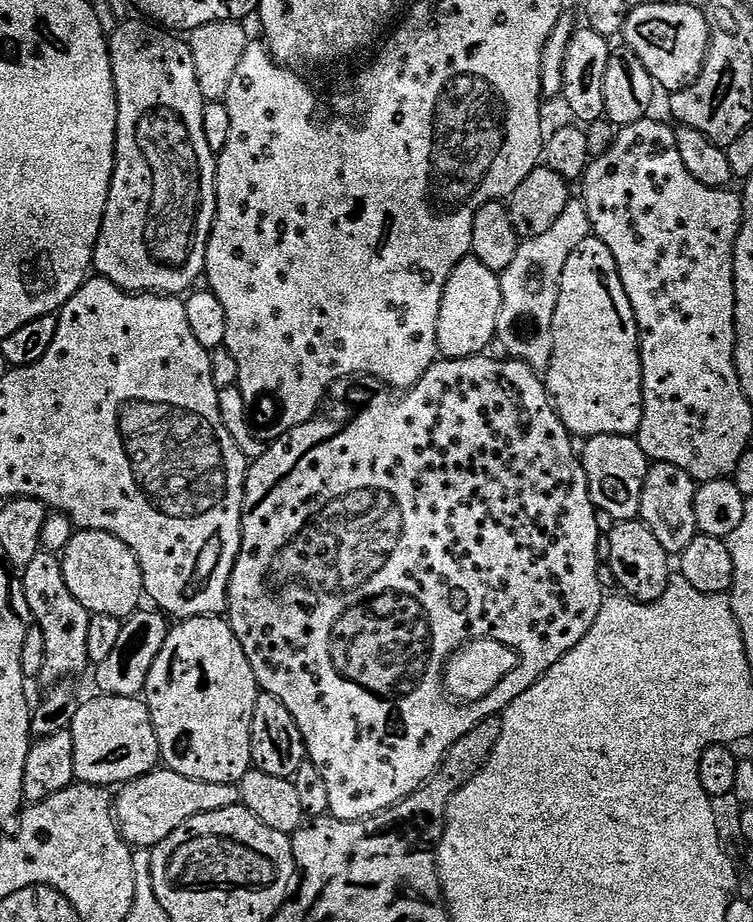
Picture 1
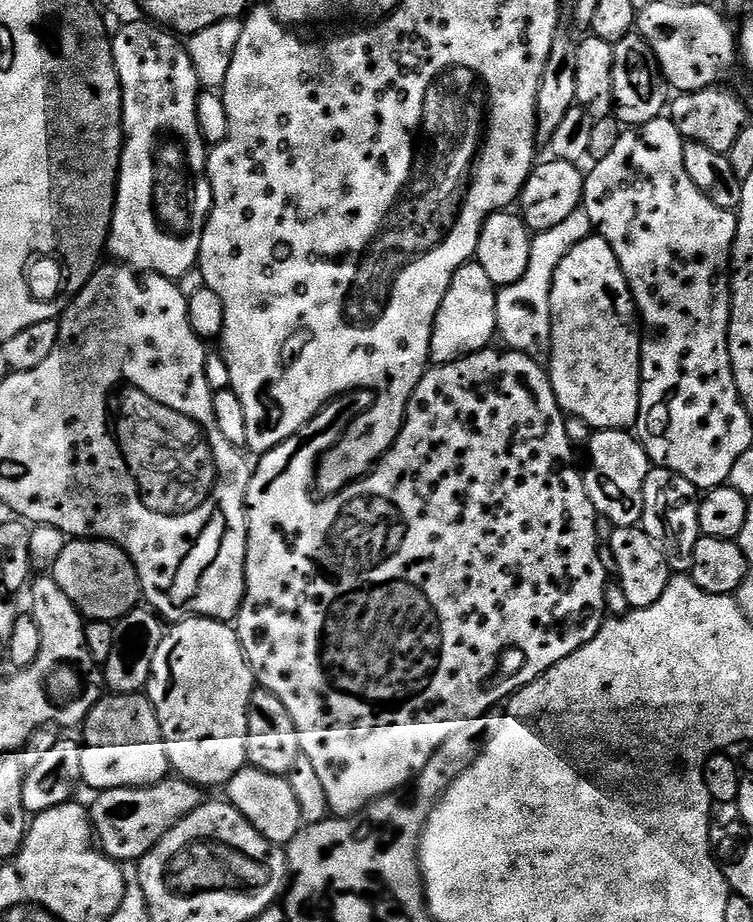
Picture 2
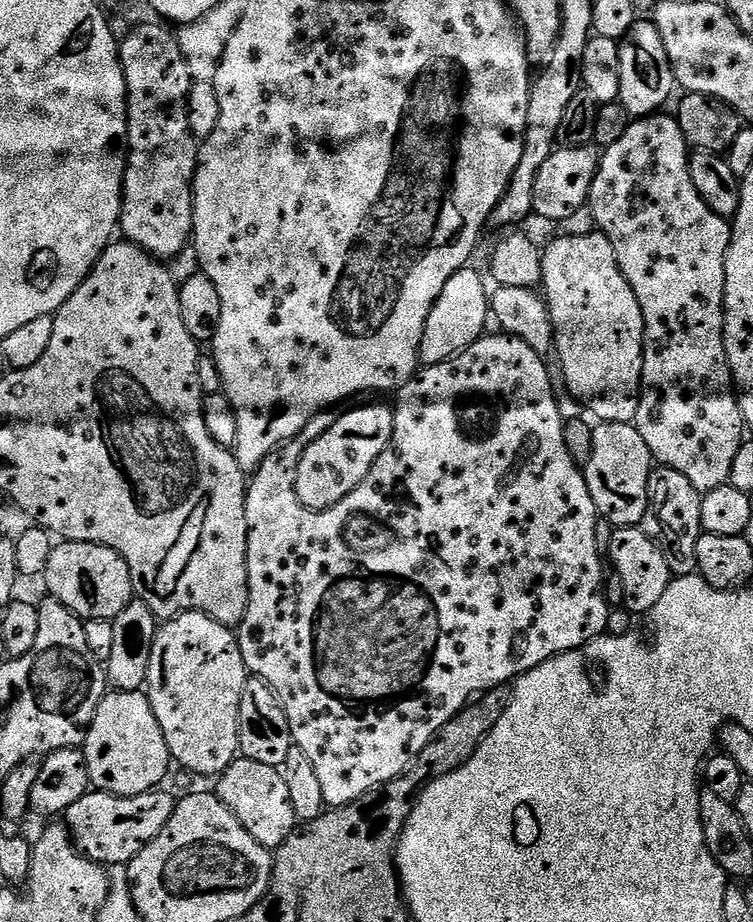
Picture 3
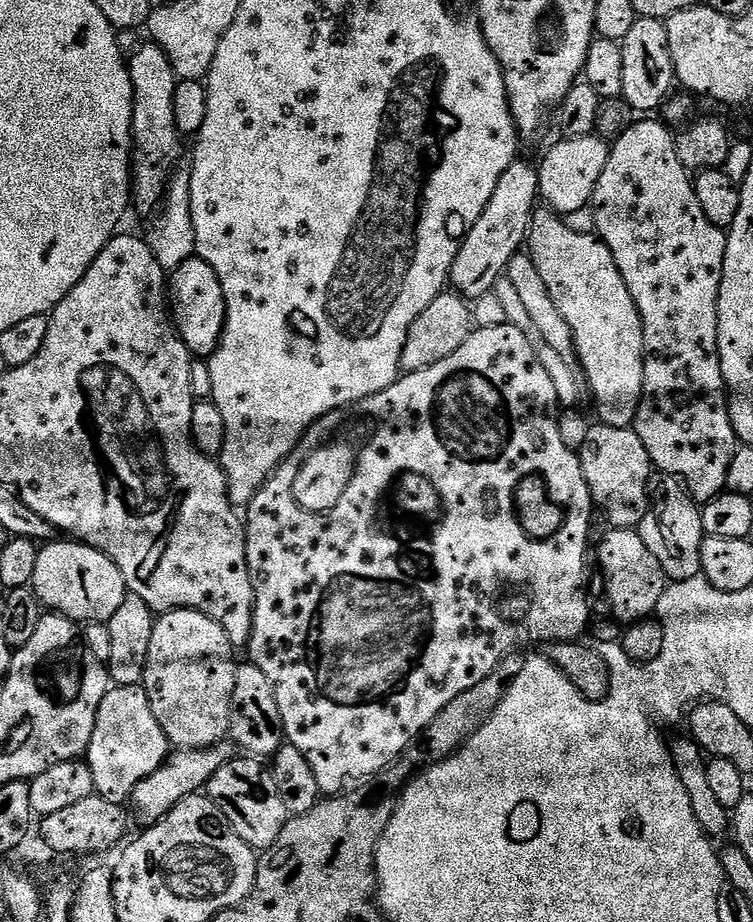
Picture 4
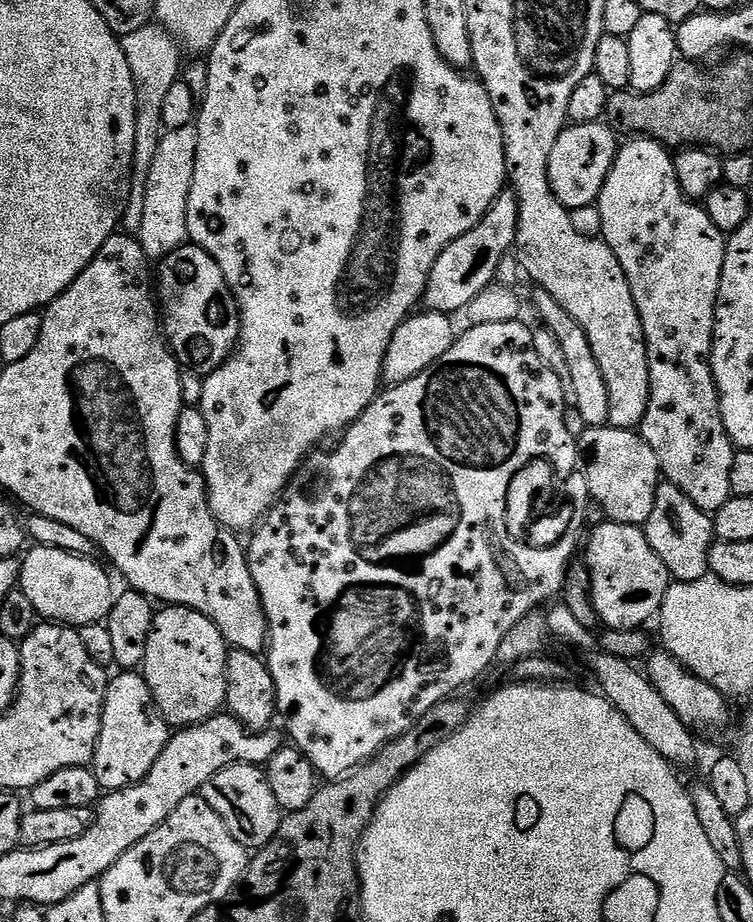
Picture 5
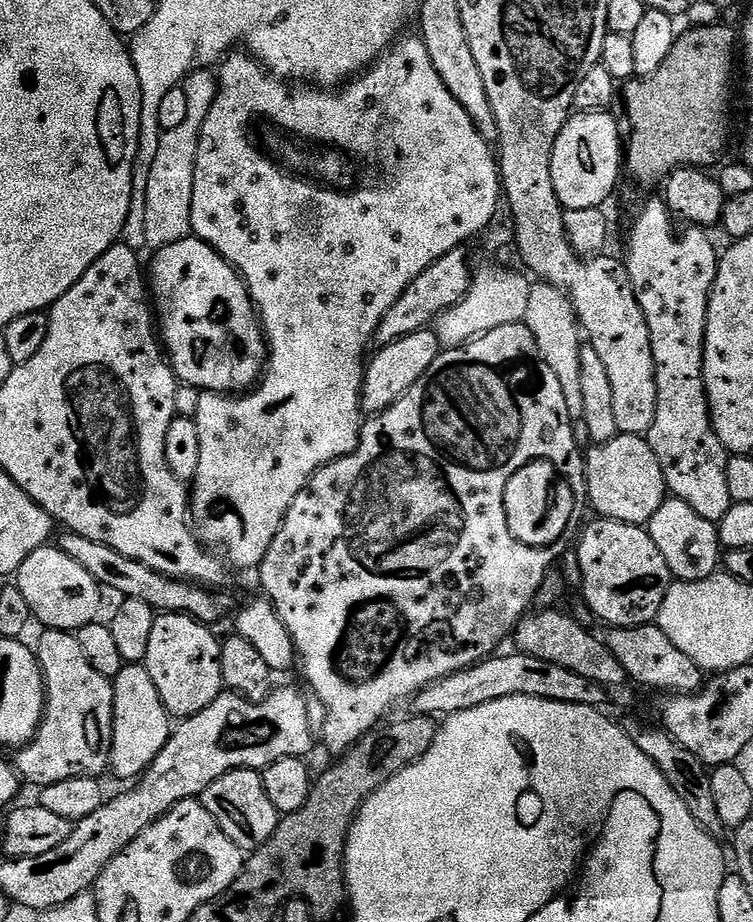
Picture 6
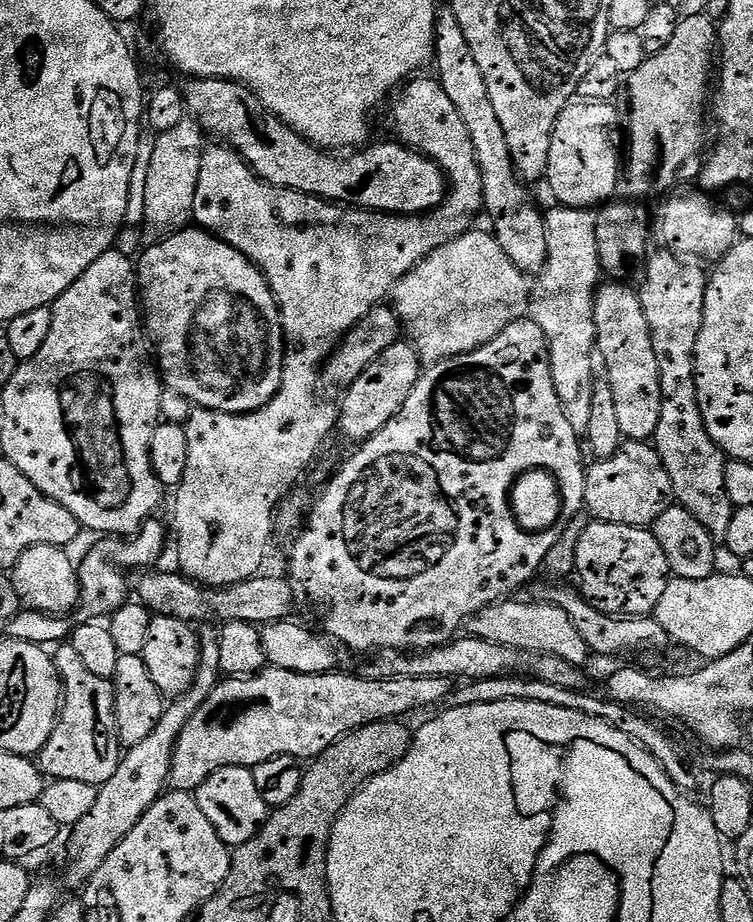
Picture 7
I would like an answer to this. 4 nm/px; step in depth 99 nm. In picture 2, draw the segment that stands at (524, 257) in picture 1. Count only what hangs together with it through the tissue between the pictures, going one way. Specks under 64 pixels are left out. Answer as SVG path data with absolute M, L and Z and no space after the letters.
M583 206L576 208L558 226L550 226L550 230L533 235L530 246L530 266L518 282L508 284L499 289L496 295L496 326L500 338L507 343L509 349L525 353L532 359L544 360L549 357L552 345L552 315L550 314L550 290L552 278L560 265L560 259L578 242L593 235L594 226L590 222L590 214L586 214Z

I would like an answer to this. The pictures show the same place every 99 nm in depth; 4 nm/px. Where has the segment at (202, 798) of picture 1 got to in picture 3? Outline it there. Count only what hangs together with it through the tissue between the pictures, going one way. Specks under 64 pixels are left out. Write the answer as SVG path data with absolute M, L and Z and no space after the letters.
M89 790L74 802L74 806L67 808L62 817L76 851L101 866L127 866L148 843L162 834L162 826L166 826L166 822L170 822L170 814L174 814L177 797L164 791L115 796L109 792Z

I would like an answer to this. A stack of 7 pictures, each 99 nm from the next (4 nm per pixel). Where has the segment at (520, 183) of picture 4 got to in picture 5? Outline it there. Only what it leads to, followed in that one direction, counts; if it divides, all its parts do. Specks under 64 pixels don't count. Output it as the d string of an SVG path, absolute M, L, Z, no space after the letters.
M505 190L486 210L486 214L462 238L450 242L446 250L434 262L434 270L430 270L428 289L424 291L423 307L430 312L457 314L469 307L474 298L481 296L485 290L493 287L496 271L500 263L515 249L518 234L518 198L516 193Z

